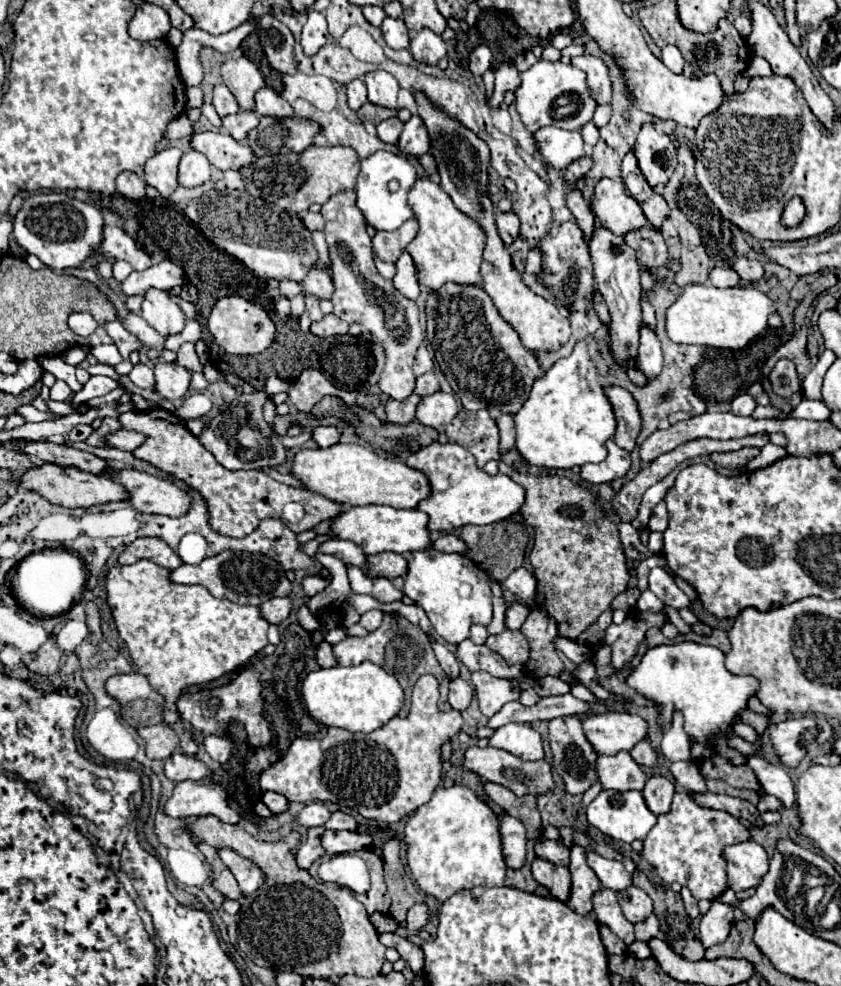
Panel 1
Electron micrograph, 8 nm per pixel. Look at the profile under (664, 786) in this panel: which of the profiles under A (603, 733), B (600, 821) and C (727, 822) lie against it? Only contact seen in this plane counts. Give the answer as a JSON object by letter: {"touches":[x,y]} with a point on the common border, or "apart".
{"A":"apart","B":{"touches":[647,805]},"C":{"touches":[670,804]}}

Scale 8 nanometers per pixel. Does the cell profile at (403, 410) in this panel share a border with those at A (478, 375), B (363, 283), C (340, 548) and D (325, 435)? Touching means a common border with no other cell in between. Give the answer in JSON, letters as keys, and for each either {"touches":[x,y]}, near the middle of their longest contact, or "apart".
{"A":"apart","B":{"touches":[401,399]},"C":"apart","D":"apart"}

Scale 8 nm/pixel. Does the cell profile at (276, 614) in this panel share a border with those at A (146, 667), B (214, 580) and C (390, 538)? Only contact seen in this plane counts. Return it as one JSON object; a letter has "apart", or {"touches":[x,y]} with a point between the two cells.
{"A":{"touches":[263,617]},"B":{"touches":[266,600]},"C":"apart"}

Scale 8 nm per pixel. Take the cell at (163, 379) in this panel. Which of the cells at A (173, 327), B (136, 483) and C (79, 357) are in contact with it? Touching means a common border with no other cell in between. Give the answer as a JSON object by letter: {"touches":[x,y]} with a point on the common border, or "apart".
{"A":"apart","B":"apart","C":"apart"}

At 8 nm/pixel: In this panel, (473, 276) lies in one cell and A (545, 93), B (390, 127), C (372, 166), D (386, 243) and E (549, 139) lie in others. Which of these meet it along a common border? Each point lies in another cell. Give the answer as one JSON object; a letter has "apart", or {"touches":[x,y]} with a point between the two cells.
{"A":"apart","B":"apart","C":{"touches":[408,198]},"D":{"touches":[415,233]},"E":"apart"}

